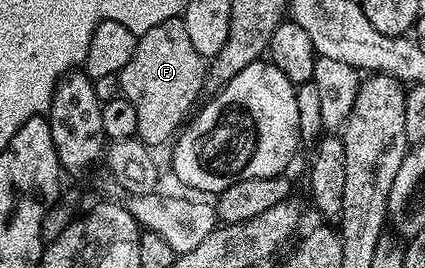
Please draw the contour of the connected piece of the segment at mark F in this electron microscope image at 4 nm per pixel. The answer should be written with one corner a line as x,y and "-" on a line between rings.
181,18
160,21
160,25
152,25
137,38
132,59
117,74
120,95
136,108
136,138
146,147
159,149
166,142
167,146
191,118
199,102
198,94
206,87
208,63
196,53

